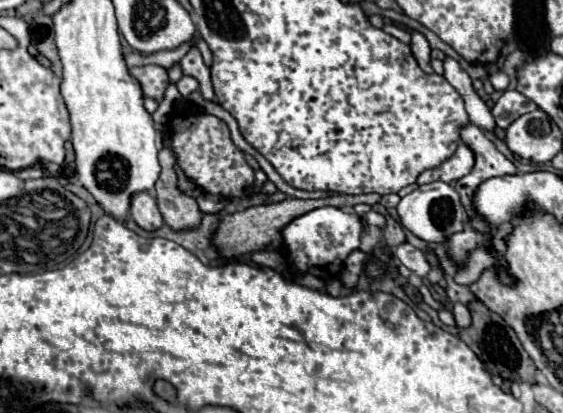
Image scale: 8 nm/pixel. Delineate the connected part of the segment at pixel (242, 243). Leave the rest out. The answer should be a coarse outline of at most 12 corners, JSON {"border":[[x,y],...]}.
{"border":[[380,194],[286,198],[220,218],[214,244],[234,258],[282,244],[280,228],[312,208],[376,204]]}

